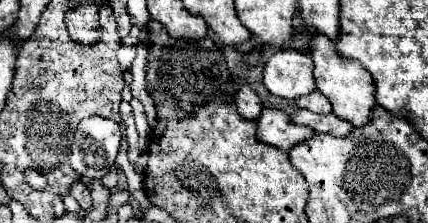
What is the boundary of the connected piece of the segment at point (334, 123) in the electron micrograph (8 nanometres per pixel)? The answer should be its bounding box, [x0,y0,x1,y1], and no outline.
[291,109,353,137]

